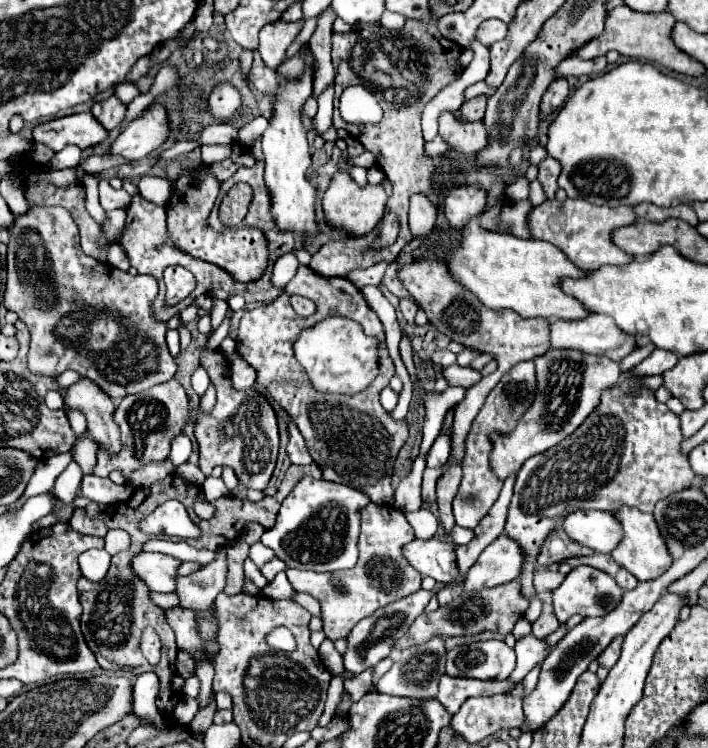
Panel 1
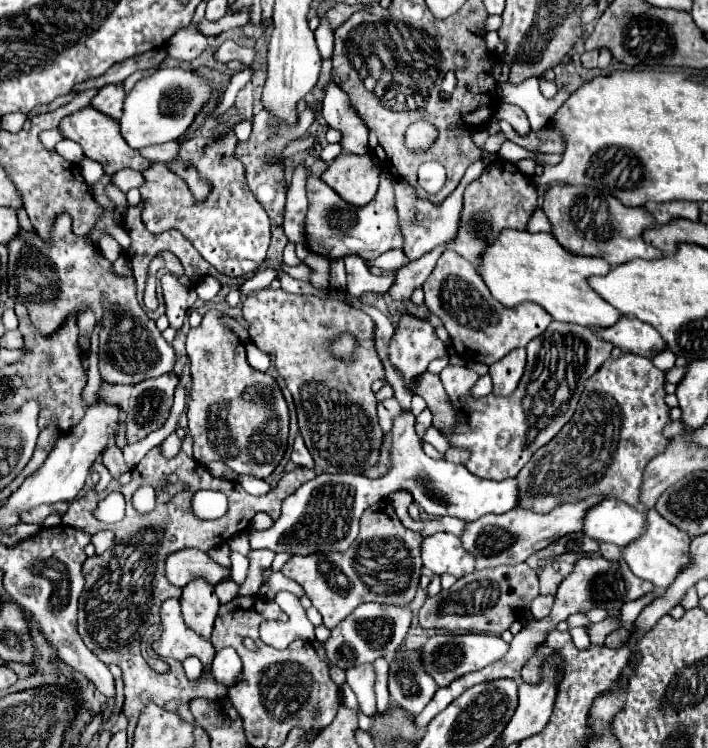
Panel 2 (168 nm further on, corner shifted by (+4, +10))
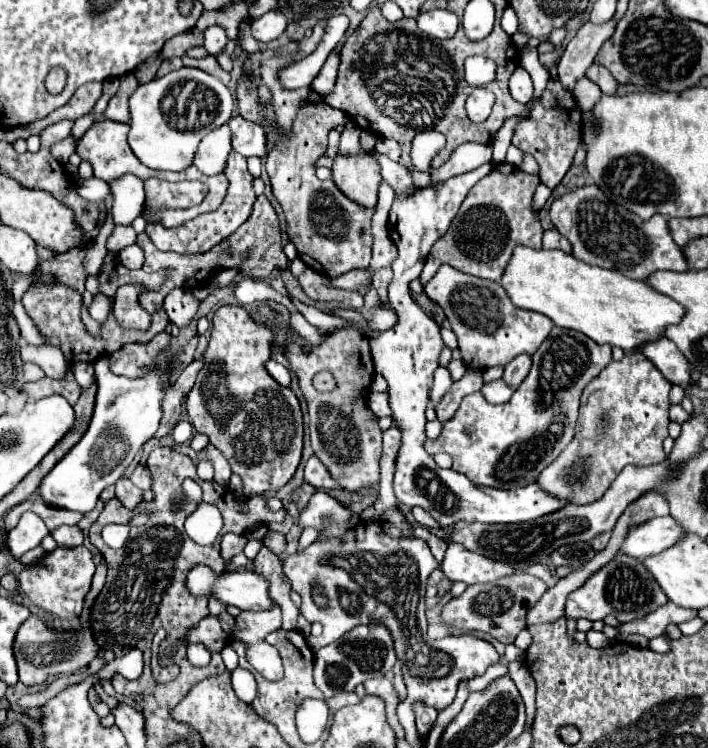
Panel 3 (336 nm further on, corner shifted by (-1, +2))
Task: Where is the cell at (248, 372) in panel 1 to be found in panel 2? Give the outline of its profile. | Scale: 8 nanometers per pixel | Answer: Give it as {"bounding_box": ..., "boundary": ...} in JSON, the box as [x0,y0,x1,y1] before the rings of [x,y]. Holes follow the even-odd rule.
{"bounding_box":[246,342,272,372],"boundary":[[[248,342],[246,344],[246,354],[248,354],[248,362],[256,368],[256,370],[262,370],[262,372],[266,372],[270,366],[272,366],[272,360],[270,360],[270,356],[266,354],[266,352],[262,352],[262,350],[258,350],[252,342]]]}

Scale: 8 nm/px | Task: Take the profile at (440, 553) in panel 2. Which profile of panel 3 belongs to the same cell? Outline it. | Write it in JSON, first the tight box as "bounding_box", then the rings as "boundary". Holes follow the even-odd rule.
{"bounding_box":[441,542,513,586],"boundary":[[[449,542],[449,548],[441,562],[441,572],[451,582],[465,582],[467,586],[479,582],[493,582],[507,574],[513,574],[509,566],[503,566],[501,562],[491,562],[489,558],[469,552],[465,550],[465,546],[459,546],[455,542]]]}

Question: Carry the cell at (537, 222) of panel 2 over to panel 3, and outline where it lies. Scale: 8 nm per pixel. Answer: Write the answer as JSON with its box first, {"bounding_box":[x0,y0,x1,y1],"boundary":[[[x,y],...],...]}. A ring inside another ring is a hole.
{"bounding_box":[543,228,571,252],"boundary":[[[555,228],[551,230],[545,230],[543,232],[543,248],[549,248],[549,250],[563,250],[563,252],[571,252],[571,244],[567,242],[567,238],[563,238]]]}

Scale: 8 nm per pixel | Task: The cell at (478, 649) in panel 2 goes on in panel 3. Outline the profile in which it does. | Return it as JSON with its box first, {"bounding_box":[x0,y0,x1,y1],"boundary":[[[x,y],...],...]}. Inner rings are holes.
{"bounding_box":[283,522,501,732],"boundary":[[[359,522],[347,532],[343,542],[319,542],[315,540],[303,552],[291,554],[283,560],[283,572],[289,578],[291,590],[295,590],[303,604],[301,614],[309,622],[321,622],[323,634],[319,638],[307,638],[313,650],[319,650],[357,624],[367,624],[377,620],[385,624],[393,638],[397,660],[403,666],[403,676],[407,684],[407,700],[397,706],[397,716],[405,732],[413,730],[413,700],[423,700],[427,706],[443,710],[455,698],[461,680],[471,680],[485,674],[491,664],[497,664],[501,656],[491,642],[475,638],[471,634],[445,636],[443,640],[431,640],[427,636],[427,620],[423,610],[425,584],[429,574],[439,566],[431,554],[427,542],[419,538],[393,538],[385,534],[381,522]],[[313,588],[323,590],[327,606],[319,608],[313,602]],[[345,592],[357,594],[361,606],[357,612],[349,614],[349,604],[345,602]]]}

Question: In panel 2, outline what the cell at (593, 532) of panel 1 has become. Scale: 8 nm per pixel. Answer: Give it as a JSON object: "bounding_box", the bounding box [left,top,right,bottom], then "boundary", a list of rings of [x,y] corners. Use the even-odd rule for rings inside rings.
{"bounding_box":[584,498,646,546],"boundary":[[[608,498],[590,508],[584,518],[584,534],[600,542],[628,546],[646,532],[646,512],[642,508]]]}

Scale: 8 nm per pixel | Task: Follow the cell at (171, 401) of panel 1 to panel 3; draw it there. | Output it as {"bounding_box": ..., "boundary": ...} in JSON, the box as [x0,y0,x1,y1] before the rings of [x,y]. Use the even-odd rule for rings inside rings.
{"bounding_box":[155,358,203,438],"boundary":[[[197,358],[193,360],[179,376],[177,382],[165,386],[165,392],[163,392],[163,418],[161,418],[161,424],[159,424],[159,430],[155,432],[155,438],[163,438],[167,434],[171,434],[171,430],[175,428],[175,424],[179,422],[179,416],[181,416],[181,406],[183,406],[183,400],[185,396],[189,394],[189,390],[193,388],[195,384],[195,378],[197,378],[197,372],[203,368],[203,358]]]}

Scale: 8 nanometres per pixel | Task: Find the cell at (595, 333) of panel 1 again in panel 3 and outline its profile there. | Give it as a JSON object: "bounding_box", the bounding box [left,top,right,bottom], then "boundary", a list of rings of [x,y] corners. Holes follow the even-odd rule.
{"bounding_box":[637,336,691,386],"boundary":[[[663,336],[659,340],[651,340],[639,346],[637,350],[643,352],[669,382],[681,384],[681,386],[687,386],[691,382],[691,376],[689,376],[691,366],[689,362],[685,362],[683,354],[669,338]]]}

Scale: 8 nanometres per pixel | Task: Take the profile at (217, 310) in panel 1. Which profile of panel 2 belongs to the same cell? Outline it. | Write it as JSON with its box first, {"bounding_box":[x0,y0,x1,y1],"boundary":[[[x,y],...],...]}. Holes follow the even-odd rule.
{"bounding_box":[186,310,290,478],"boundary":[[[208,310],[198,328],[190,328],[186,340],[188,360],[190,360],[190,386],[188,386],[188,430],[194,440],[194,460],[198,464],[208,464],[212,460],[224,462],[236,474],[248,474],[256,478],[268,478],[274,468],[280,464],[286,448],[288,448],[288,430],[290,430],[290,414],[288,404],[282,396],[278,382],[266,374],[254,370],[246,360],[244,344],[238,334],[222,322],[222,312]]]}

